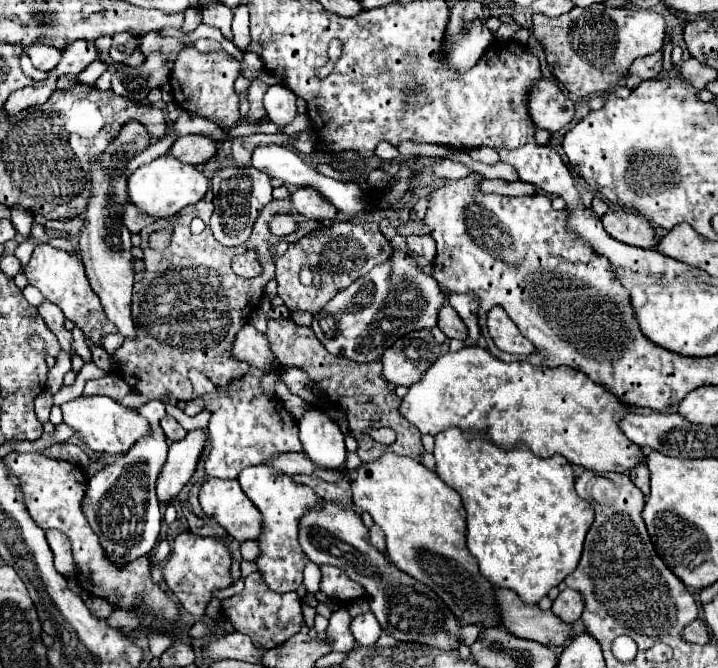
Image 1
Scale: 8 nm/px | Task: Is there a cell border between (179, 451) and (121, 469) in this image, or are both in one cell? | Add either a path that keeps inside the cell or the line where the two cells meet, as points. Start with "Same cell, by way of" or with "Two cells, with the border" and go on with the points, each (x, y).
Two cells, with the border (163, 507), (159, 505), (157, 499), (156, 482), (160, 470), (164, 467), (164, 464), (166, 463), (169, 443)

